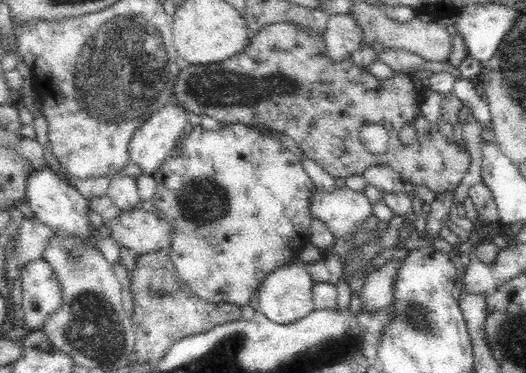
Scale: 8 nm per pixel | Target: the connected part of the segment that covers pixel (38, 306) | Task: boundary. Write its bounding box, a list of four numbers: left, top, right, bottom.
[21,258,63,331]

